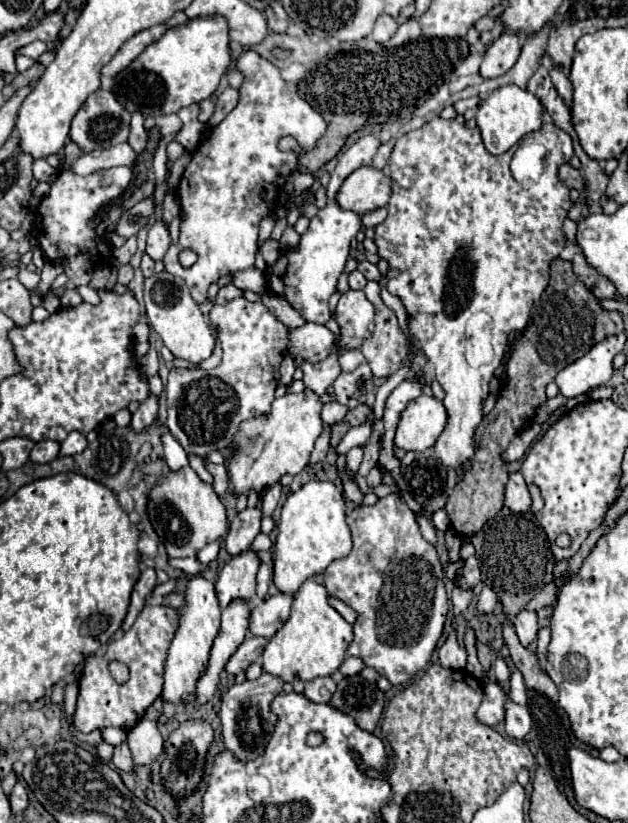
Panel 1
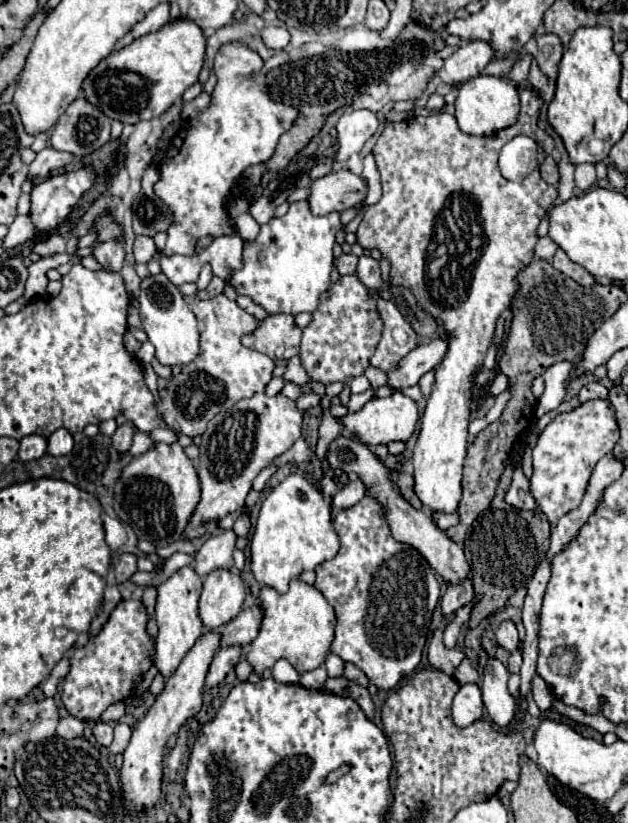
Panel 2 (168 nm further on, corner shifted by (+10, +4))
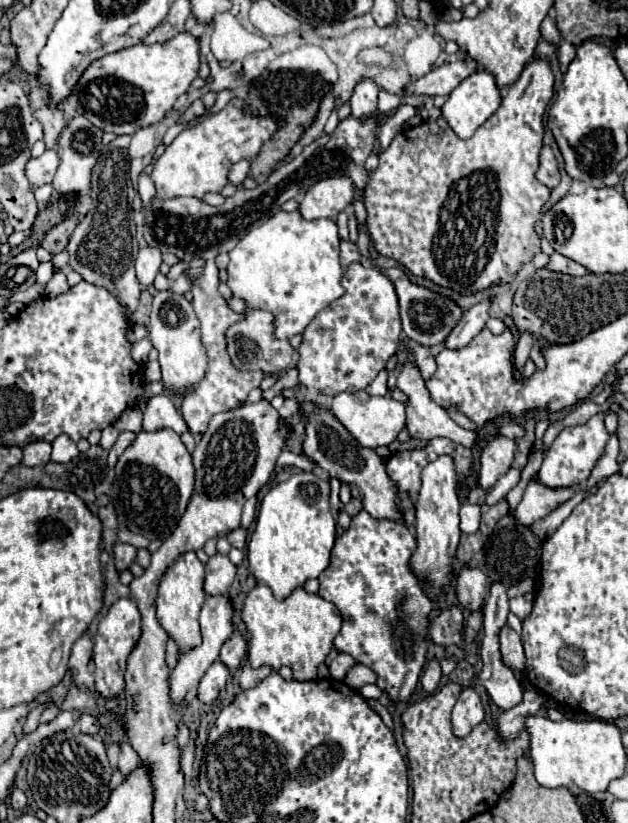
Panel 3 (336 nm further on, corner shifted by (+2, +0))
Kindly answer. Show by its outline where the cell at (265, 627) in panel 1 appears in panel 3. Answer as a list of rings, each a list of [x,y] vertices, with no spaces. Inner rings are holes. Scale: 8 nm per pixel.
[[[234,633],[234,635],[224,643],[224,647],[222,647],[222,651],[220,651],[220,659],[226,663],[228,669],[236,669],[236,667],[242,663],[242,659],[244,659],[244,655],[246,655],[246,649],[248,649],[246,637],[240,635],[240,633]]]

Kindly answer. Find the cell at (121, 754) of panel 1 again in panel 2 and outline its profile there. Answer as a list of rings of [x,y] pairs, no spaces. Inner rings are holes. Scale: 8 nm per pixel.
[[[96,721],[96,725],[92,725],[92,735],[98,741],[98,745],[110,745],[112,743],[112,727],[104,721]]]

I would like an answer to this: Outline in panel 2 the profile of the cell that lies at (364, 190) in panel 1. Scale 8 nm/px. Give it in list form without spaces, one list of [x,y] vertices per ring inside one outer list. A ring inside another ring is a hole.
[[[338,169],[312,181],[308,203],[314,215],[328,215],[332,211],[342,213],[358,205],[364,201],[364,195],[366,181],[348,169]]]

